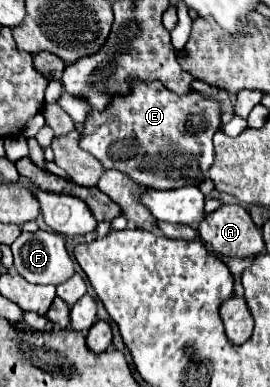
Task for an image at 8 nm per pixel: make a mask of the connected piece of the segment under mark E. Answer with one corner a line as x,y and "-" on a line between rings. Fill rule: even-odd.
132,79
128,95
116,95
106,105
104,111
92,109
86,115
84,129
80,133
80,147
92,153
106,169
118,169
138,185
146,185
150,189
180,189
186,185
198,185
208,177
208,169
214,161
212,137
218,129
220,129
220,103
216,101
216,97
204,97
200,93
176,95
170,93
160,81
144,83
-
166,149
170,149
172,153
166,155

